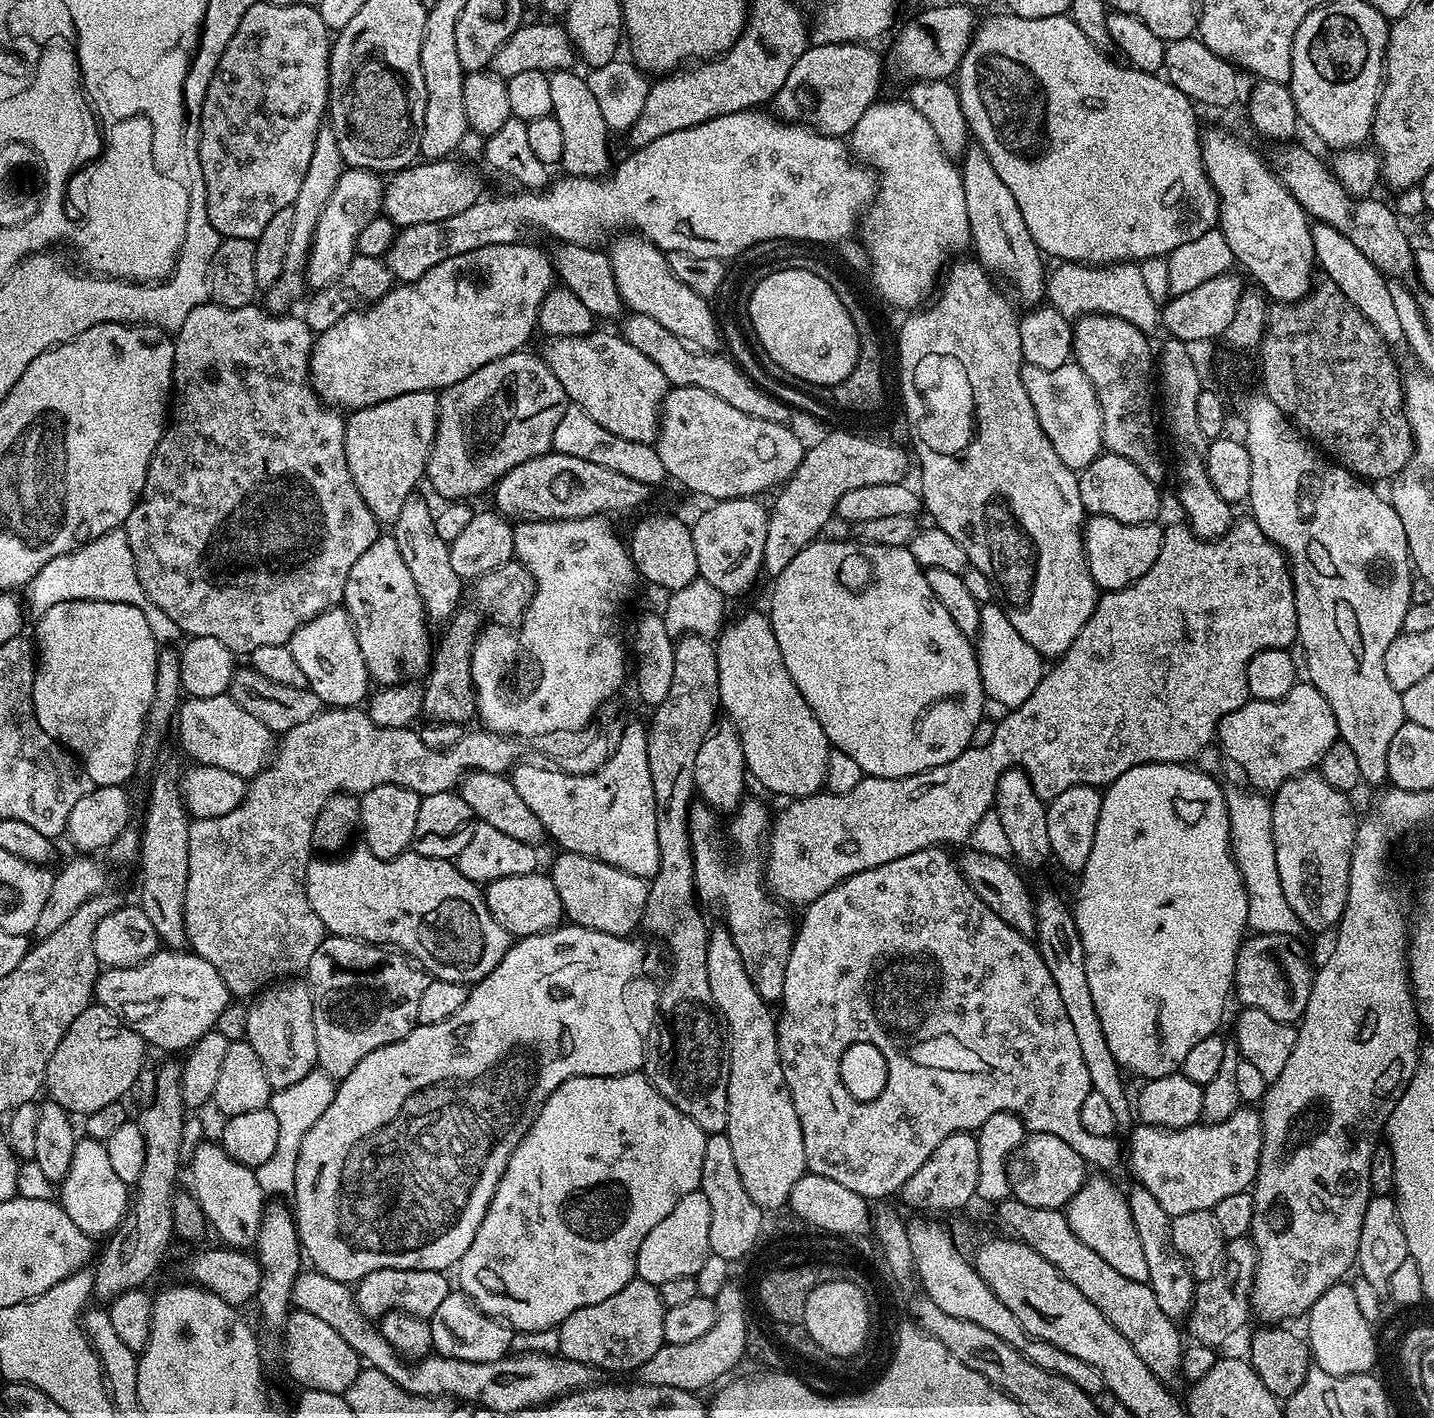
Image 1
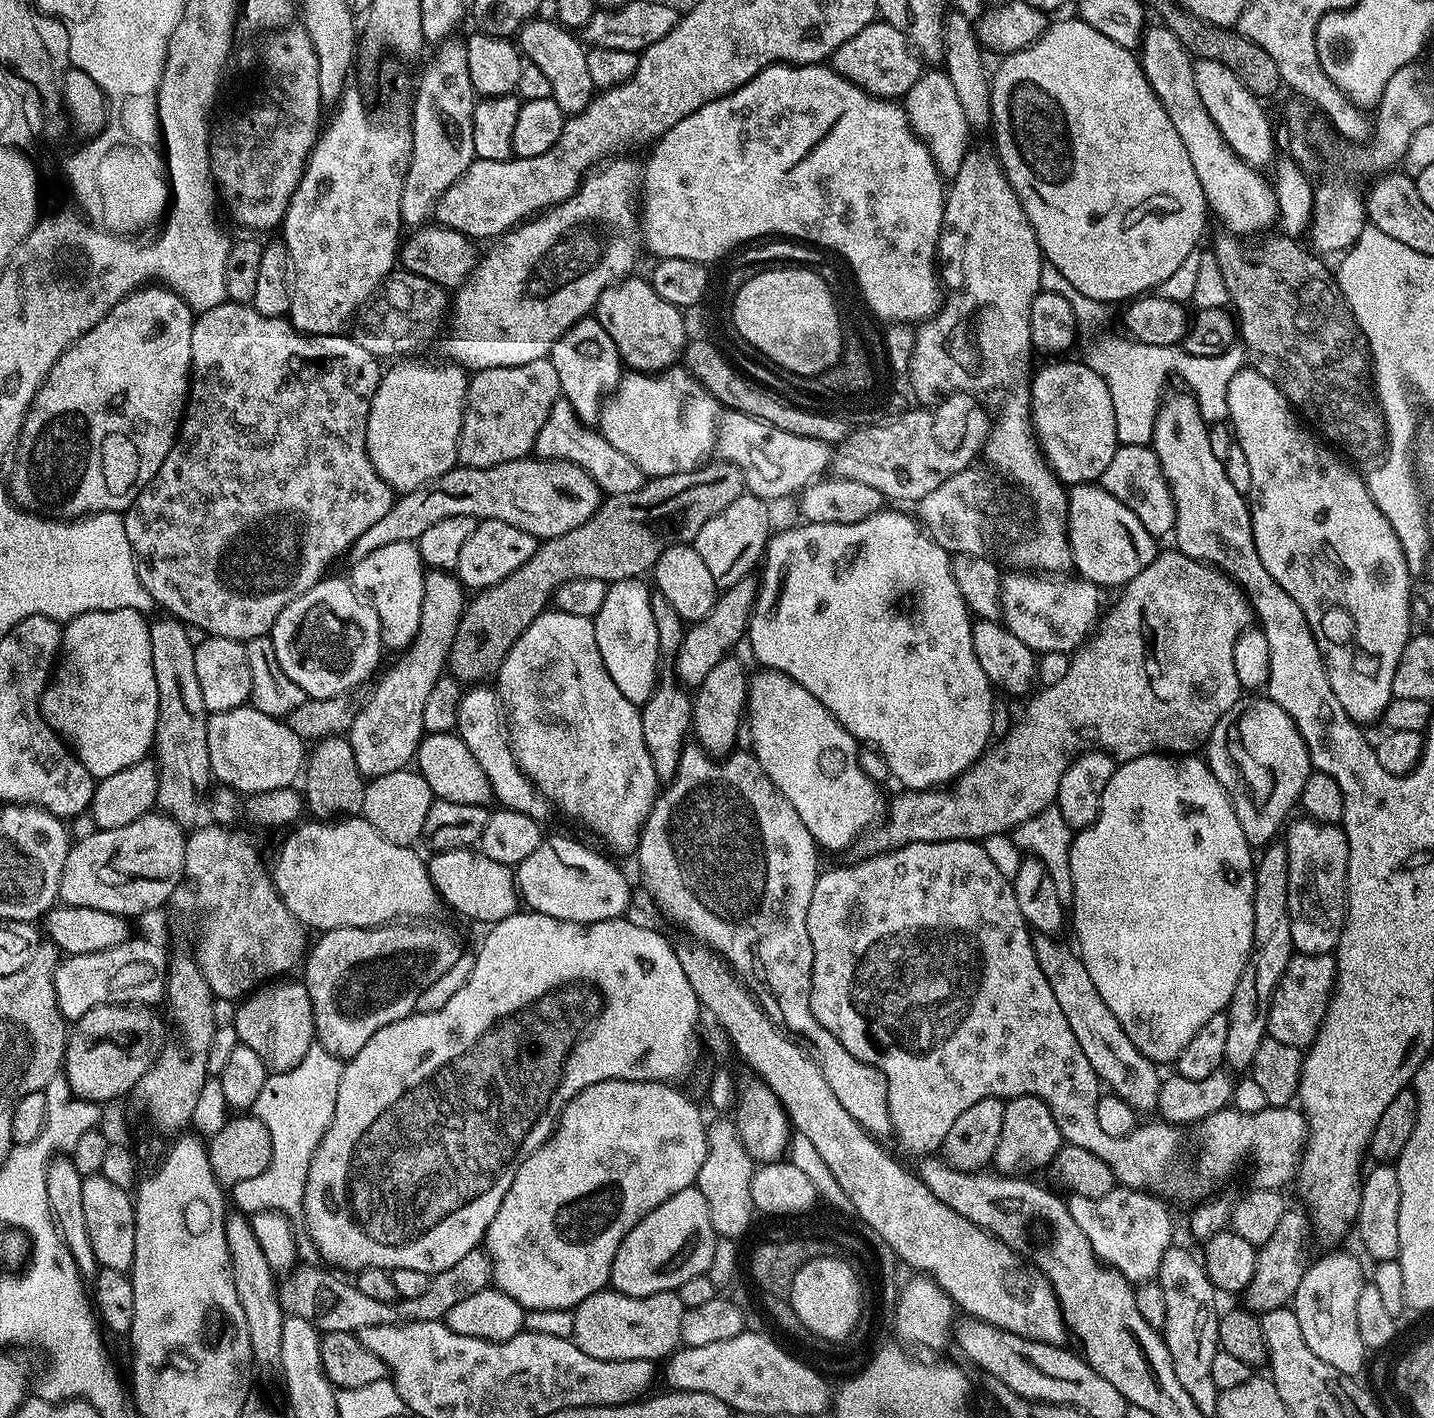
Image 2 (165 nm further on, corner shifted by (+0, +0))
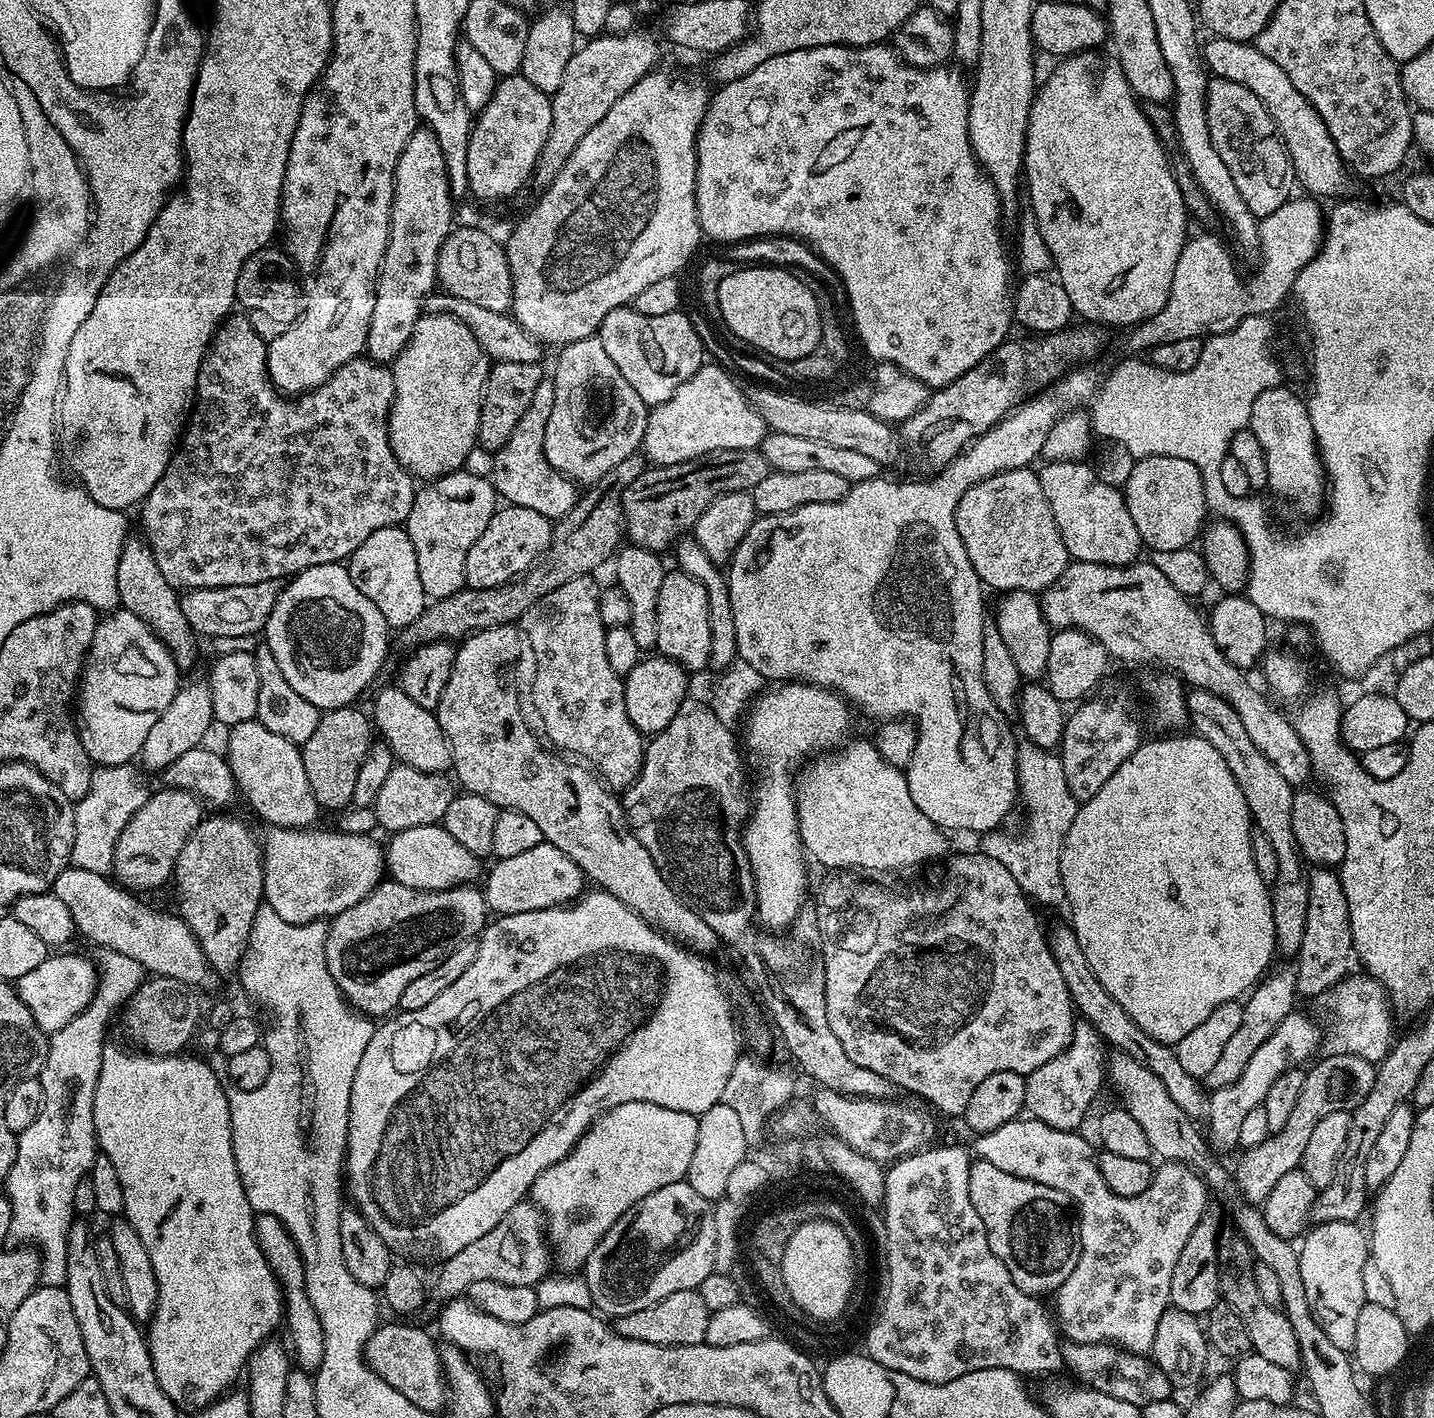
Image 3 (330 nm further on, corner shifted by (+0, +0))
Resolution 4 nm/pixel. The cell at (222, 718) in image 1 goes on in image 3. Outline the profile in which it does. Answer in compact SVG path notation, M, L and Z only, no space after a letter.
M247 720L241 724L231 725L228 736L226 759L236 779L236 786L241 797L248 799L248 804L265 820L265 825L273 828L307 828L311 829L316 815L322 812L319 802L310 790L310 778L306 778L306 766L302 762L300 748L291 744L282 734L266 730L259 720Z

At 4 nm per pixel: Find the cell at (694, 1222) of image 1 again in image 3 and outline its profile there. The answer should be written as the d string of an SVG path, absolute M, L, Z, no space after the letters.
M684 1180L662 1186L662 1190L654 1190L654 1194L646 1194L642 1202L626 1210L626 1214L610 1226L584 1263L582 1275L586 1286L590 1286L592 1308L605 1317L615 1318L634 1314L634 1310L646 1310L646 1306L654 1306L654 1302L662 1302L662 1298L670 1298L670 1294L678 1294L678 1290L699 1289L700 1283L714 1270L715 1217L713 1201L702 1198L702 1194Z

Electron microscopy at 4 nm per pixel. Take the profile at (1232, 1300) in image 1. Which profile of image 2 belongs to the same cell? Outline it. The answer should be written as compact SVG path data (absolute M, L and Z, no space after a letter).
M1289 1207L1284 1211L1282 1222L1278 1222L1278 1230L1274 1230L1270 1242L1259 1245L1254 1278L1242 1294L1243 1303L1257 1314L1291 1305L1298 1282L1302 1282L1304 1271L1308 1268L1310 1255L1304 1247L1308 1244L1308 1235L1313 1235L1314 1224L1309 1213L1303 1207L1300 1208Z

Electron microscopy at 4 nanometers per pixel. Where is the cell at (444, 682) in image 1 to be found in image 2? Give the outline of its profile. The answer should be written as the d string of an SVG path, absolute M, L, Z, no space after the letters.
M716 458L693 472L654 476L645 479L644 484L630 494L607 497L600 509L586 522L582 522L582 526L574 526L574 530L566 530L566 534L537 543L535 554L525 564L518 566L518 570L489 588L479 589L473 595L476 597L473 600L471 597L465 603L448 655L447 671L464 686L476 686L481 682L491 681L516 639L524 633L526 626L530 626L530 622L534 622L534 618L538 618L540 612L545 611L552 593L558 586L562 586L562 582L574 578L598 578L611 582L643 577L644 572L651 573L655 569L658 558L669 544L695 541L698 530L702 530L702 526L706 526L706 522L714 518L714 514L726 510L730 502L745 495L745 492L741 468L728 460Z

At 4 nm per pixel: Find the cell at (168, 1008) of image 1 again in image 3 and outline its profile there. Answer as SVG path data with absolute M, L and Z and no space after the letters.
M49 954L30 974L22 974L22 978L14 981L16 993L26 1002L26 1010L34 1014L34 1022L38 1022L45 1034L62 1030L70 1018L82 1014L96 993L98 972L93 961L91 964L84 956L60 955L64 954Z

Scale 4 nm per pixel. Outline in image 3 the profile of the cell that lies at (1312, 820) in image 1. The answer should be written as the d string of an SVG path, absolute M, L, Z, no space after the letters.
M1319 866L1311 869L1308 878L1308 905L1306 906L1306 934L1294 960L1296 991L1301 997L1318 998L1349 975L1348 963L1354 960L1350 910L1342 890L1339 875L1333 869Z

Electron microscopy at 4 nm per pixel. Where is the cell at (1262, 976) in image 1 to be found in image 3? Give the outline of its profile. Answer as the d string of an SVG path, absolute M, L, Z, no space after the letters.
M1349 974L1339 980L1335 986L1318 997L1320 1008L1328 1019L1328 1028L1322 1032L1322 1052L1324 1056L1350 1054L1361 1056L1374 1065L1388 1057L1392 1049L1392 1016L1394 1009L1388 998L1388 991L1372 976L1367 974Z

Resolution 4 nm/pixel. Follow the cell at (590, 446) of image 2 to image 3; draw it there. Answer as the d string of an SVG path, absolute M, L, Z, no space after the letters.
M545 378L538 382L538 390L534 390L534 398L530 401L530 407L510 438L491 457L492 472L490 479L496 488L496 495L501 501L514 506L526 506L526 510L538 510L538 514L545 516L547 520L561 520L578 499L578 488L573 481L567 480L558 470L546 462L544 453L544 439L546 438L546 421L550 418L550 410L554 410L554 386L555 379Z

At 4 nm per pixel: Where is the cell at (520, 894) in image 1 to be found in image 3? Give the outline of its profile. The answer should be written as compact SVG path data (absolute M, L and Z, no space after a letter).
M431 824L430 826L414 826L414 830L402 830L401 832L391 833L389 844L384 848L384 863L386 865L386 872L391 879L397 880L402 886L410 886L418 890L446 890L447 888L459 888L461 886L471 885L473 882L479 881L482 876L482 868L480 872L480 864L482 864L481 857L470 854L470 850L466 850L466 846L461 846L450 834L446 834L446 830L440 824Z

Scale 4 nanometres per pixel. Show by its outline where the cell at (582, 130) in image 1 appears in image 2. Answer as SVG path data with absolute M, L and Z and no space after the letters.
M529 18L518 29L518 47L526 57L527 63L538 66L542 75L550 82L552 100L565 114L575 114L584 111L592 100L594 85L590 78L590 70L586 67L586 48L579 39L572 37L573 33L556 20Z

